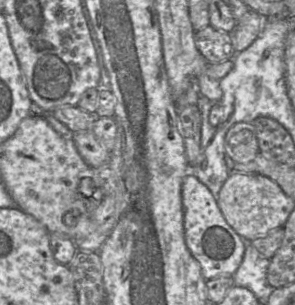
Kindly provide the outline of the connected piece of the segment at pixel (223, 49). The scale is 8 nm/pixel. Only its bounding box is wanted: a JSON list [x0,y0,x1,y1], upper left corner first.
[195,24,236,63]

